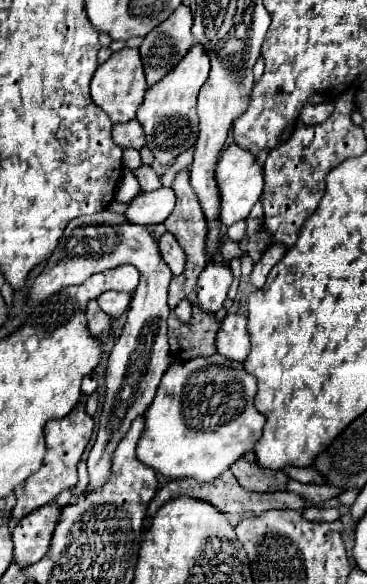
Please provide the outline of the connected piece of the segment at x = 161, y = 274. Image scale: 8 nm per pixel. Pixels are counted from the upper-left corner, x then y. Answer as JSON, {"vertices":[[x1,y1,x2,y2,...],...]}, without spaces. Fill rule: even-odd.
{"vertices":[[104,210,92,216,80,216,74,218,66,230,64,236,60,238,54,254,48,260,46,270,34,280,34,286,30,290,30,300,28,304,38,304,42,300,46,300,50,294,58,292,62,286,72,286,72,284,82,284,86,278,90,278,96,272,104,272,108,268,118,268,122,264,132,264,140,270,140,284,138,284,138,300,132,300,130,310,128,310,128,320,124,326,122,336,118,338,118,342,114,344,114,350,110,354,108,360,108,372,106,372,106,394,104,394,104,410,100,414,100,424,98,424,98,438,94,448,90,450,88,456,88,474,90,474,90,486,86,492,90,490,98,490,104,480,108,480,110,476,110,456,116,450,118,442,124,438,124,434,130,430,132,420,136,420,138,416,142,416,148,408,148,404,152,404,152,396,156,396,156,388,160,384,160,378,164,376,166,368,170,366,172,358,170,358,170,348,168,348,168,338,166,338,166,318,170,314,168,308,168,284,172,280,172,272,168,268,168,264,162,260,160,248,158,248,158,240,152,238,152,234,138,224,132,224,126,220,124,214,112,212,112,210]]}

